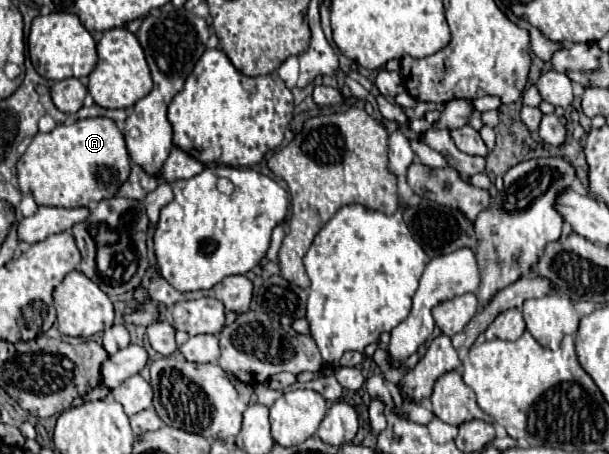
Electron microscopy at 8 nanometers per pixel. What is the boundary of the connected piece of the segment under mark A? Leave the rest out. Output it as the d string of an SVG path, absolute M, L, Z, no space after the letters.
M90 117L90 119L80 119L72 125L58 125L50 133L36 133L16 167L18 167L20 191L32 195L38 205L74 209L74 207L88 207L94 201L98 203L102 199L112 199L118 187L130 175L130 155L126 149L124 135L120 133L120 129L112 119Z

